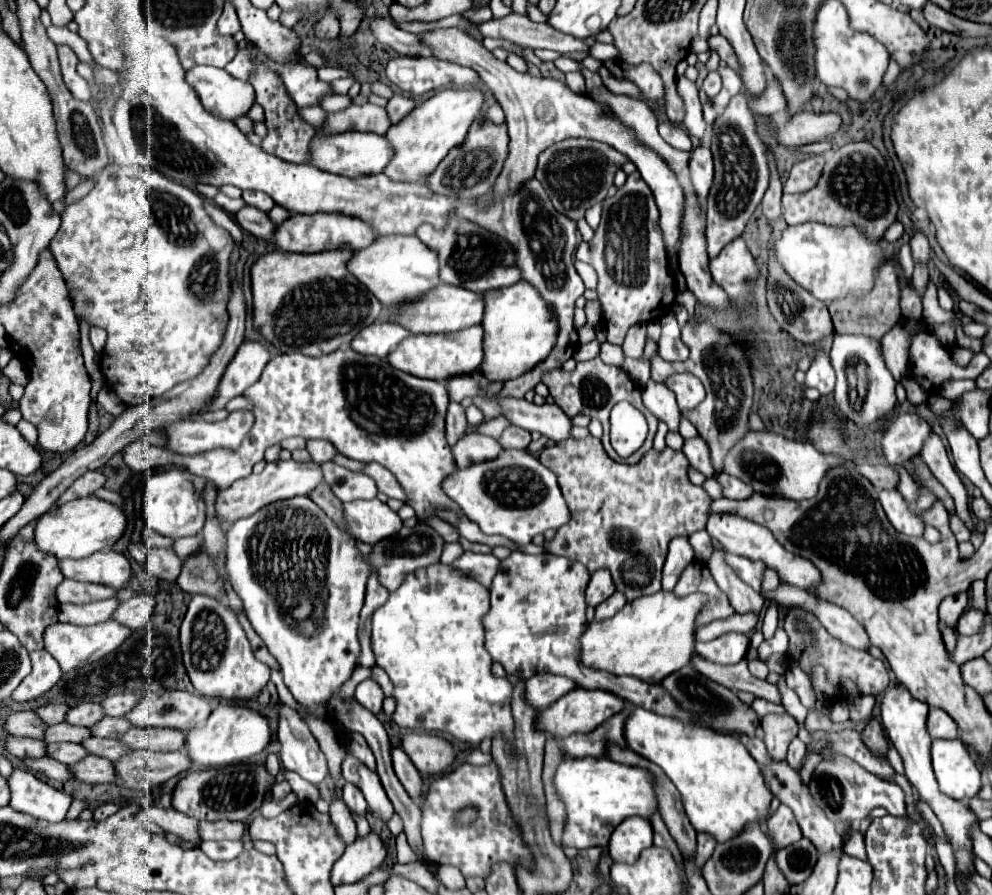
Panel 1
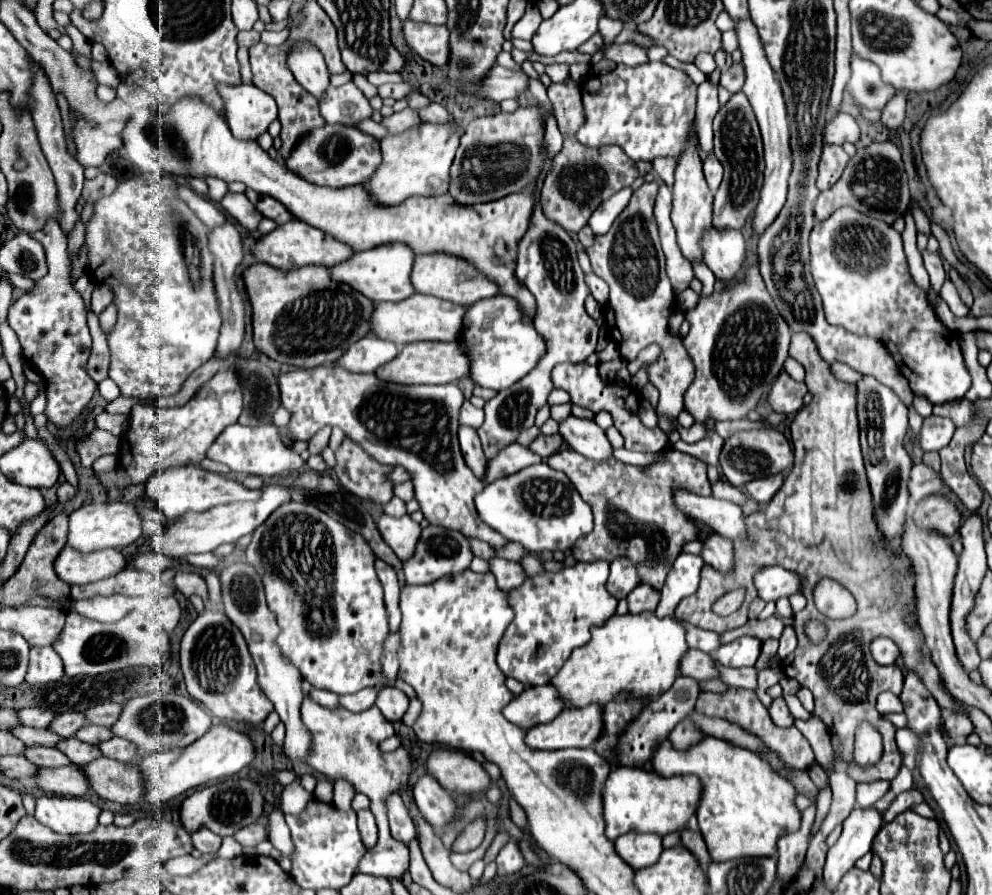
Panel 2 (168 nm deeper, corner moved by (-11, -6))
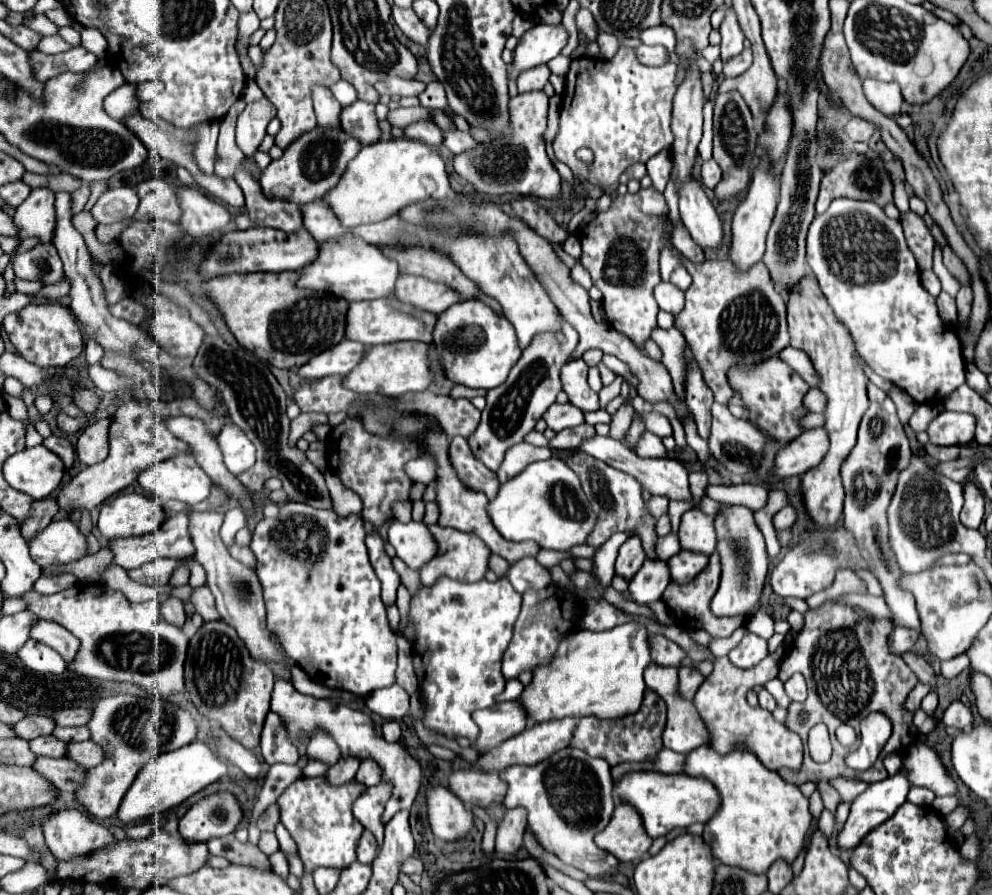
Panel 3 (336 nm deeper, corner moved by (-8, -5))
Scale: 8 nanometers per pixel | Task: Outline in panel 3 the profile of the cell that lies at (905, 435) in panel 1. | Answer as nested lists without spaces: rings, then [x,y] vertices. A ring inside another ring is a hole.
[[[943,411],[929,423],[927,433],[933,445],[965,445],[975,437],[975,417]]]

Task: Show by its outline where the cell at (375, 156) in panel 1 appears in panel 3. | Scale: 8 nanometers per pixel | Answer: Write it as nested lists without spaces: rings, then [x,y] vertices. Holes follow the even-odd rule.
[[[317,125],[313,131],[307,131],[305,135],[301,135],[301,139],[293,141],[285,149],[281,159],[271,161],[271,165],[263,169],[259,183],[265,195],[303,205],[327,195],[339,183],[339,179],[347,169],[347,163],[359,151],[361,151],[361,143],[341,127]]]

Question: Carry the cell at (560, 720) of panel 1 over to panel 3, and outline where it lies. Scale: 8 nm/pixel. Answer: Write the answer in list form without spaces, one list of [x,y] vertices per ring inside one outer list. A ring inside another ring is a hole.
[[[565,717],[565,719],[555,719],[555,721],[545,721],[545,723],[529,725],[525,731],[521,731],[513,739],[507,739],[505,743],[497,745],[495,749],[483,753],[481,759],[479,759],[479,767],[483,771],[487,771],[487,773],[491,773],[491,771],[501,773],[509,765],[533,765],[533,763],[541,763],[541,759],[551,757],[553,753],[557,753],[559,749],[563,749],[563,747],[567,747],[571,743],[575,727],[577,727],[577,719],[575,717]]]

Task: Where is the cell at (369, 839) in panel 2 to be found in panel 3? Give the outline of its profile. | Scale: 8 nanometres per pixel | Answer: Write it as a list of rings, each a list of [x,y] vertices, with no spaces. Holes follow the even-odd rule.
[[[365,829],[359,843],[357,843],[357,859],[361,863],[371,863],[375,859],[375,849],[377,849],[375,837],[373,837],[373,833],[369,829]]]

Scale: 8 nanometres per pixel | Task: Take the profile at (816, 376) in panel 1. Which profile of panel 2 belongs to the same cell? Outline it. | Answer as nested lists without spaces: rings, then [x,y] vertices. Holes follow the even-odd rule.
[[[782,370],[774,380],[766,400],[774,412],[798,412],[802,408],[802,398],[806,392],[806,384],[792,380],[788,372]]]

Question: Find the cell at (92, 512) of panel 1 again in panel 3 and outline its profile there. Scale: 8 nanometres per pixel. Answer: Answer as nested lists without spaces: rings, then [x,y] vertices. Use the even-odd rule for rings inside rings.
[[[117,495],[101,505],[97,529],[109,541],[121,537],[135,537],[153,533],[165,519],[165,511],[159,501],[147,495]]]

